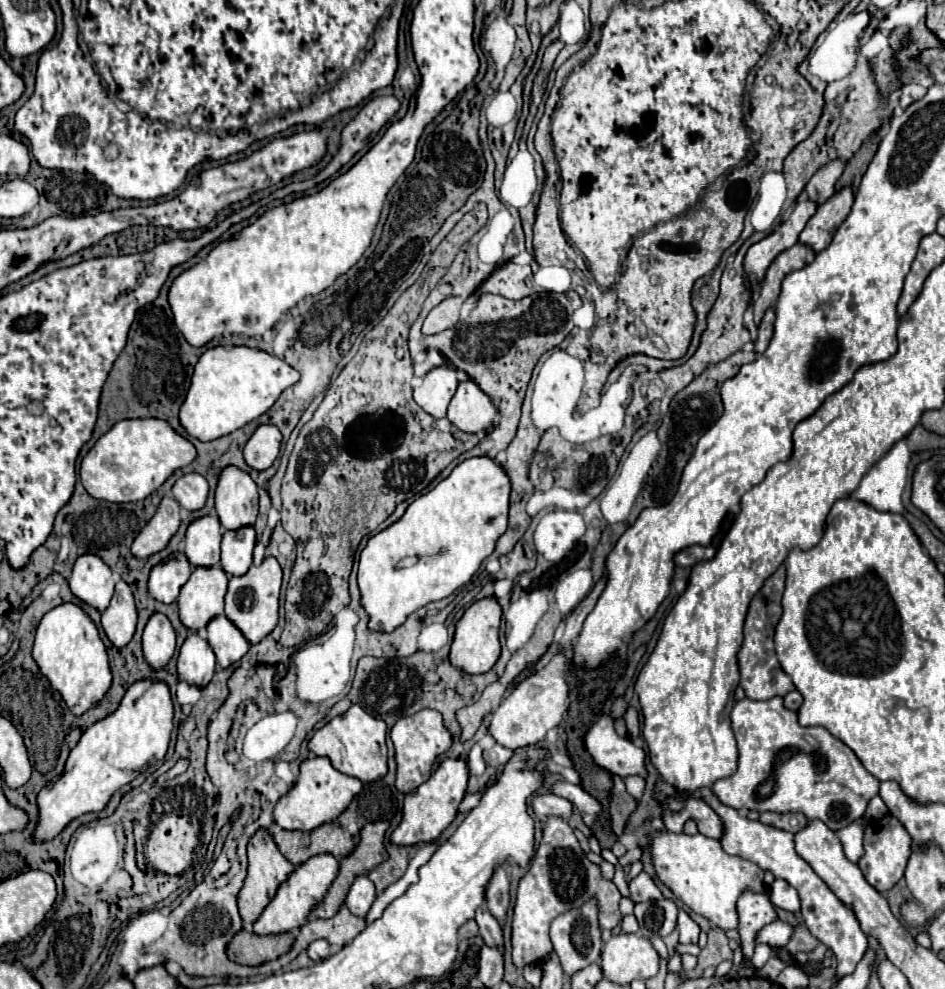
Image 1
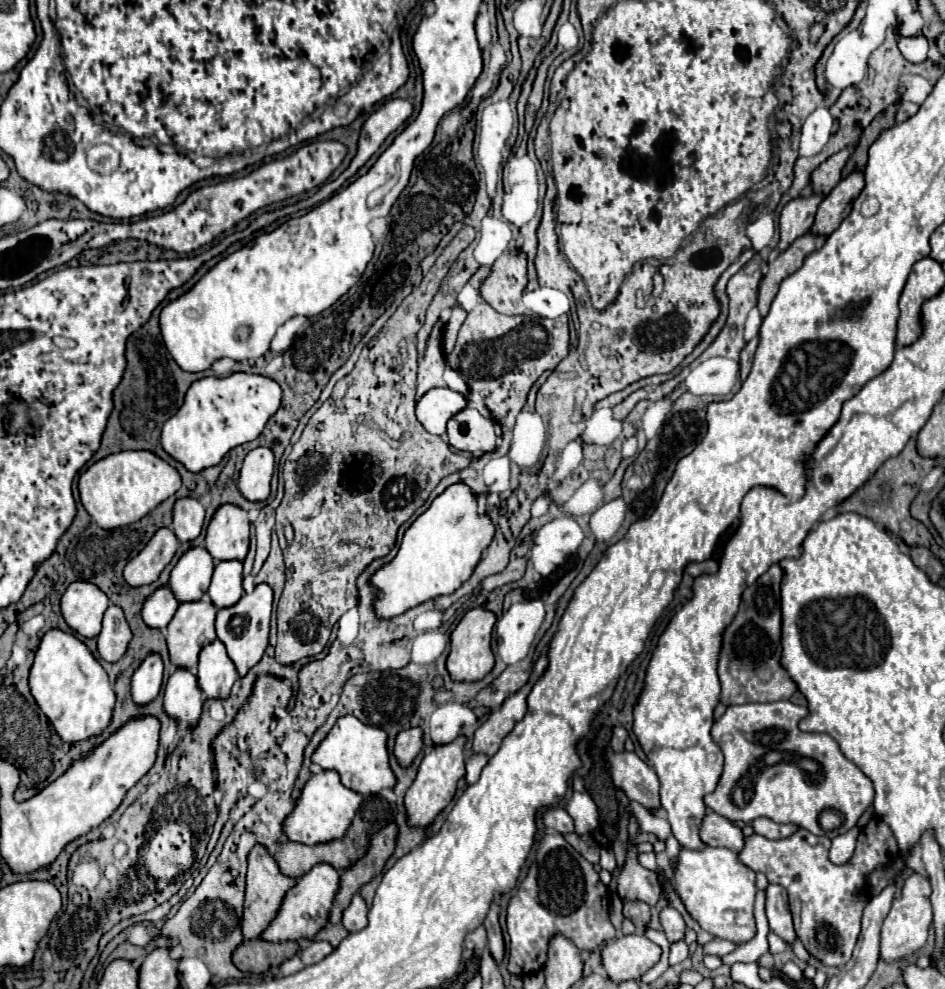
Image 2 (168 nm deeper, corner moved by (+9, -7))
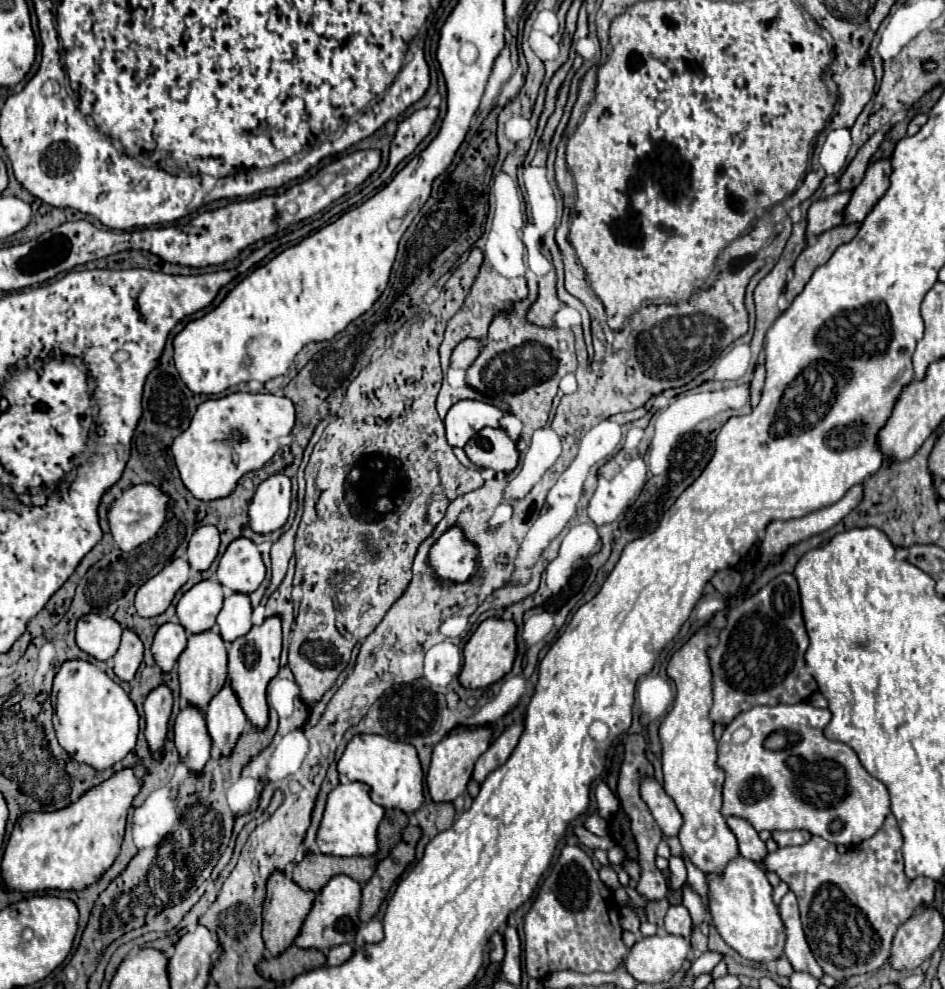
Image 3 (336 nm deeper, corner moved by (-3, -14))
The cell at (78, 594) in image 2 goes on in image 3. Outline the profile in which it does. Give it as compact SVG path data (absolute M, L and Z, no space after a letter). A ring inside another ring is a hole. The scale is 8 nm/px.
M98 611L82 615L76 623L78 647L100 661L108 661L114 657L120 645L120 633L120 623Z

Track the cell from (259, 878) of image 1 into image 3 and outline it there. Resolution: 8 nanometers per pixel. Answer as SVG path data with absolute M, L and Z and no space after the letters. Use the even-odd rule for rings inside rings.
M274 871L268 879L268 893L266 893L266 901L264 901L264 911L262 911L262 921L264 921L264 945L272 955L280 955L288 945L292 945L294 937L300 931L300 925L304 921L304 917L308 915L312 901L314 901L314 893L312 891L304 891L302 887L298 887L292 879L286 877L286 873L282 871Z

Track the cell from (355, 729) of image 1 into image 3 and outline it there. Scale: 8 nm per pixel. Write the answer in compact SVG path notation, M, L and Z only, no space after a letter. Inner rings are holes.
M356 735L342 753L338 761L338 773L350 781L362 781L370 787L372 801L386 809L402 809L406 813L422 807L422 781L424 773L416 755L416 749L410 743L390 741L382 735Z

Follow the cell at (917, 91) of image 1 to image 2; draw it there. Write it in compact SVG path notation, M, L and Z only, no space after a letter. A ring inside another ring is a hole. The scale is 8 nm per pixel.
M900 102L900 108L898 108L898 114L896 114L896 122L904 122L908 120L910 116L914 116L918 112L918 104L912 104L912 102Z

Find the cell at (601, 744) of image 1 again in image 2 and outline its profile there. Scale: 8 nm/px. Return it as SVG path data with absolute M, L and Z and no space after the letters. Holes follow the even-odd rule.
M608 752L606 760L612 768L612 780L614 786L624 790L624 794L642 804L646 810L658 810L660 808L660 782L656 772L636 756L636 752Z

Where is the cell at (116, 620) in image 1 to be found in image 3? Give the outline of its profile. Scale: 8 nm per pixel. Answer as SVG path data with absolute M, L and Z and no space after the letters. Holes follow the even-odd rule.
M132 629L122 631L122 643L114 655L114 673L122 681L132 681L134 673L142 661L144 647L140 637Z

